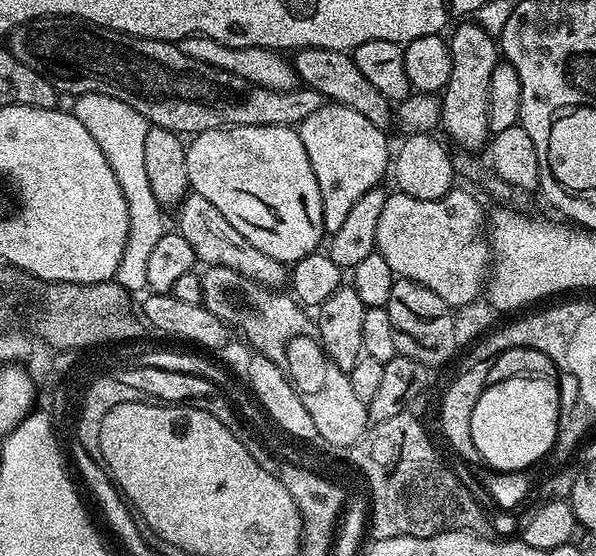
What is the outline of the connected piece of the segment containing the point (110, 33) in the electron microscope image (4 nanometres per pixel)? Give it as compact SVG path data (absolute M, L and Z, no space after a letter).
M43 16L35 22L19 24L6 37L6 47L14 54L14 58L18 58L18 62L26 62L30 70L38 70L42 78L55 82L61 93L72 92L73 97L78 97L93 92L118 98L126 106L138 110L138 114L142 114L149 125L181 134L195 134L215 128L238 126L282 126L283 124L298 126L326 102L324 96L313 88L297 86L291 92L270 90L238 74L230 74L206 62L198 62L187 56L179 43L171 40L151 40L141 36L131 36L113 28L103 28L97 24L89 24L87 20L77 20L70 16Z

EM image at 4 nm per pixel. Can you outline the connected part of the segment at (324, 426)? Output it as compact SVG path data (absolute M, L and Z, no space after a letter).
M315 335L290 337L284 344L282 367L284 375L302 398L302 406L306 406L321 441L324 439L336 448L348 450L363 438L370 427L368 405L354 395L354 386L350 386L348 373L324 353L324 347Z

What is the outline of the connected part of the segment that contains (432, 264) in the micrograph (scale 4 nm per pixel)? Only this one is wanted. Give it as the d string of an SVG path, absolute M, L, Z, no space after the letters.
M460 186L453 187L452 191L437 200L410 198L410 194L396 190L388 195L386 206L382 206L382 214L378 217L376 251L386 258L386 266L390 266L393 277L412 280L428 287L448 305L467 306L481 299L490 272L490 245L482 231L485 224L486 212Z

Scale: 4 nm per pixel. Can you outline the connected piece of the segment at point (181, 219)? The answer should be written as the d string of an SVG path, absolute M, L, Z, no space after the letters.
M189 191L175 212L175 231L180 232L190 246L194 246L194 254L201 265L221 264L267 288L280 290L285 287L290 276L289 269L270 258L270 254L262 254L258 246L250 246L250 242L246 242L246 238L242 238L242 234L238 234L238 230L234 230L234 226L230 226L230 222L226 222L226 218L222 218L222 214L218 214L218 210L214 210L214 206L202 198L202 194Z

